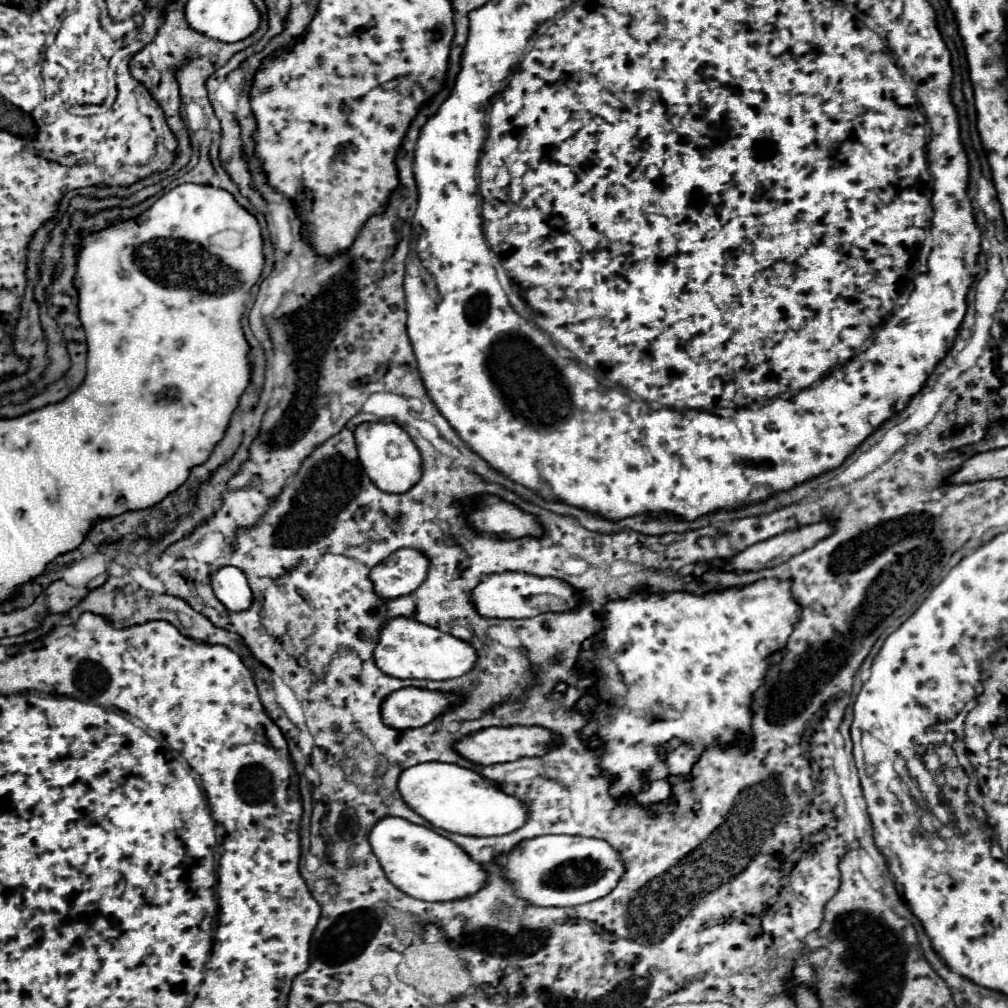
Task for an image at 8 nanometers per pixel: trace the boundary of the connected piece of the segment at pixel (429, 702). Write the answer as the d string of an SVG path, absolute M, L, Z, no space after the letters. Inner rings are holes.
M402 688L384 698L380 706L382 722L396 730L418 728L432 722L448 706L456 704L456 696L422 690L422 688Z

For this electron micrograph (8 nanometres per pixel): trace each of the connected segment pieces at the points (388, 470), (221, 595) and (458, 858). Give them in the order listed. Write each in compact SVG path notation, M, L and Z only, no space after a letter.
M366 422L354 430L358 460L364 466L368 478L384 492L400 494L410 490L422 474L422 458L410 436L396 422Z
M222 566L212 576L212 588L216 598L230 610L230 612L242 612L250 608L252 602L252 590L248 586L248 580L240 568L234 566Z
M386 816L370 830L368 842L382 870L386 872L386 878L412 898L426 902L456 900L472 896L484 886L486 872L472 862L460 846L426 826L416 826L404 818Z

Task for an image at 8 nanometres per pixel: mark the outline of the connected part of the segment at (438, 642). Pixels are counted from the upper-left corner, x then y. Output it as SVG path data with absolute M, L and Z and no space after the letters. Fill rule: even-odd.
M404 616L390 618L380 628L378 642L374 648L374 664L384 674L394 678L448 680L448 678L458 678L468 670L472 670L474 662L476 662L476 650L468 642Z

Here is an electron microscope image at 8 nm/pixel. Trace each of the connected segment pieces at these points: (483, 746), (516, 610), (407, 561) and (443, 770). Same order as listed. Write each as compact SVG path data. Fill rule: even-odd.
M508 726L508 728L484 728L480 732L468 734L462 740L454 744L456 752L464 756L466 760L480 764L480 766L490 766L490 764L502 764L502 762L512 762L522 756L542 756L548 750L548 744L558 742L558 738L540 726Z
M522 572L490 574L472 590L472 604L484 618L532 618L540 612L566 612L578 606L576 592L562 580Z
M400 548L370 570L374 592L384 600L406 596L426 580L428 566L430 560L422 552Z
M424 762L406 768L398 778L402 800L434 828L468 836L500 836L518 830L528 820L526 806L504 794L492 780L458 764Z

